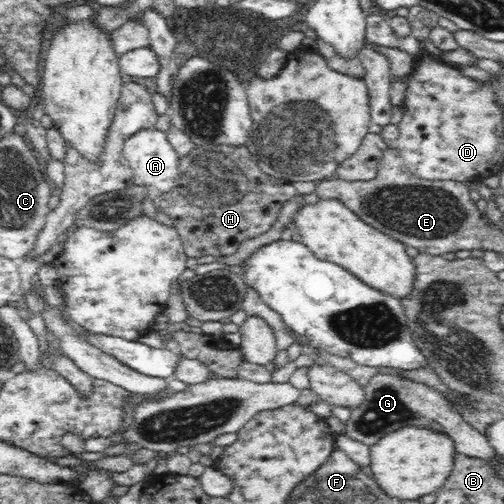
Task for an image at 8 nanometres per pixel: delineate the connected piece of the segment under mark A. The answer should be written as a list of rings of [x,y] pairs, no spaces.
[[[142,129],[125,140],[122,155],[134,172],[134,183],[149,188],[154,193],[171,192],[177,181],[182,160],[169,144],[166,133],[158,129]]]

